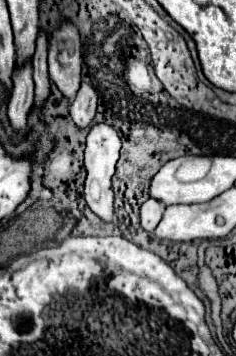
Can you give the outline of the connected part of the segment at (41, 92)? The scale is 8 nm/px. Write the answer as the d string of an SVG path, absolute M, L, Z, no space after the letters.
M45 29L37 35L37 47L33 55L33 81L35 81L35 105L39 107L49 95L49 75L47 75L47 33Z

